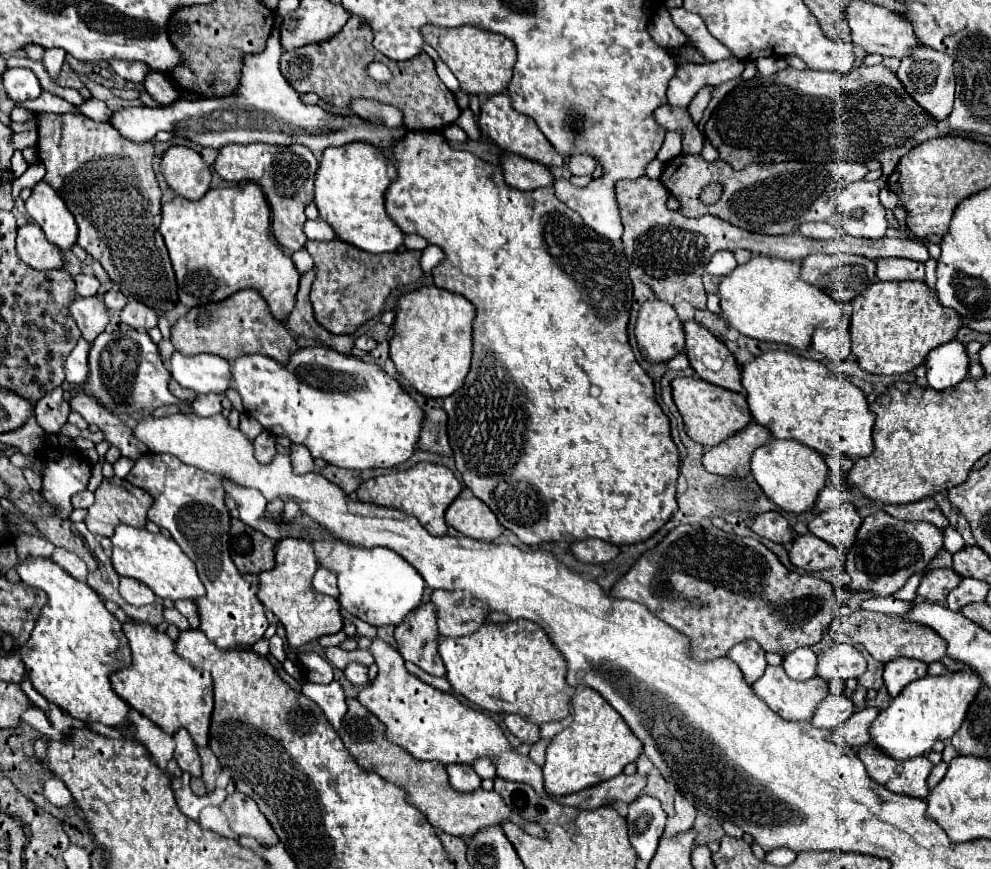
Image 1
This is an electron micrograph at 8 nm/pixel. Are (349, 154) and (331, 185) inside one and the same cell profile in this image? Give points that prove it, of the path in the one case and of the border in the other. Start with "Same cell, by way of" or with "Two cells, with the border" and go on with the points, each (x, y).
Same cell, by way of (355, 160)

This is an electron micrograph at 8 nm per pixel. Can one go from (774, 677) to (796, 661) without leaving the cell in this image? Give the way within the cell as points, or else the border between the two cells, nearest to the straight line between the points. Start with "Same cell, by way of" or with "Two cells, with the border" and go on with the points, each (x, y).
Two cells, with the border (781, 666), (784, 668), (784, 671), (790, 676), (790, 679), (795, 679), (796, 681), (807, 681), (808, 679), (817, 676)

